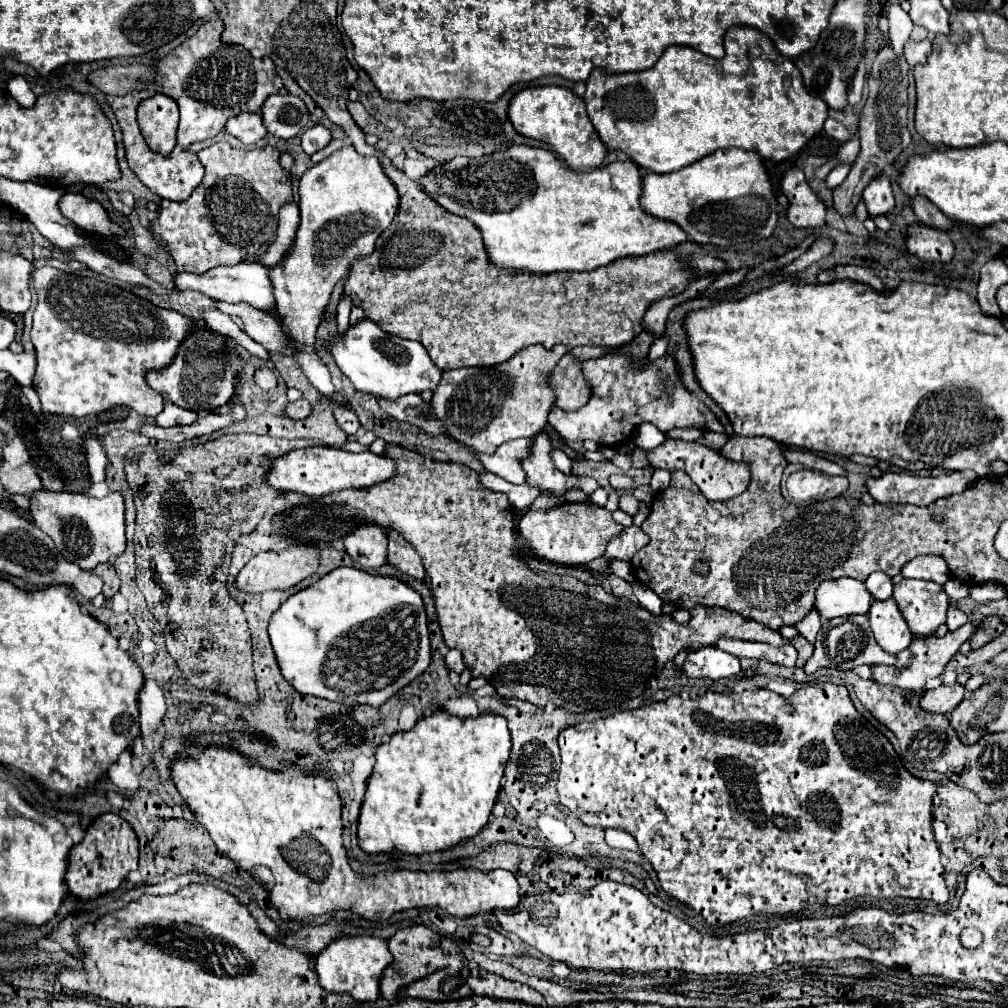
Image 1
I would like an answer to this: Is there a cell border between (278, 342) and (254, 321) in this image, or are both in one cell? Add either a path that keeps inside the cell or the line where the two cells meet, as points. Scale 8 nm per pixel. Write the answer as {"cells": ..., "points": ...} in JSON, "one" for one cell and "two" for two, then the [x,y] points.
{"cells":"one","points":[[265,333]]}

